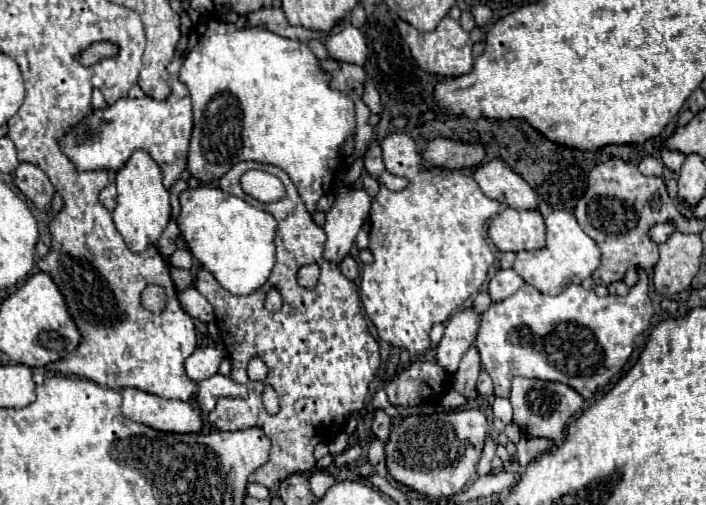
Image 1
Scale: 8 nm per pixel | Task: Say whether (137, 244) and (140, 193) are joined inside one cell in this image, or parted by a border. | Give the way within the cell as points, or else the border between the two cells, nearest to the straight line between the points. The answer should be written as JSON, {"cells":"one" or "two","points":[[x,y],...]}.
{"cells":"one","points":[[140,245]]}

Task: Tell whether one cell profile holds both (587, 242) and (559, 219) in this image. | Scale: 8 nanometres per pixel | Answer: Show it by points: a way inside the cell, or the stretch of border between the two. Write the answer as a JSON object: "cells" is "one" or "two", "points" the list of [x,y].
{"cells":"one","points":[[569,235]]}

